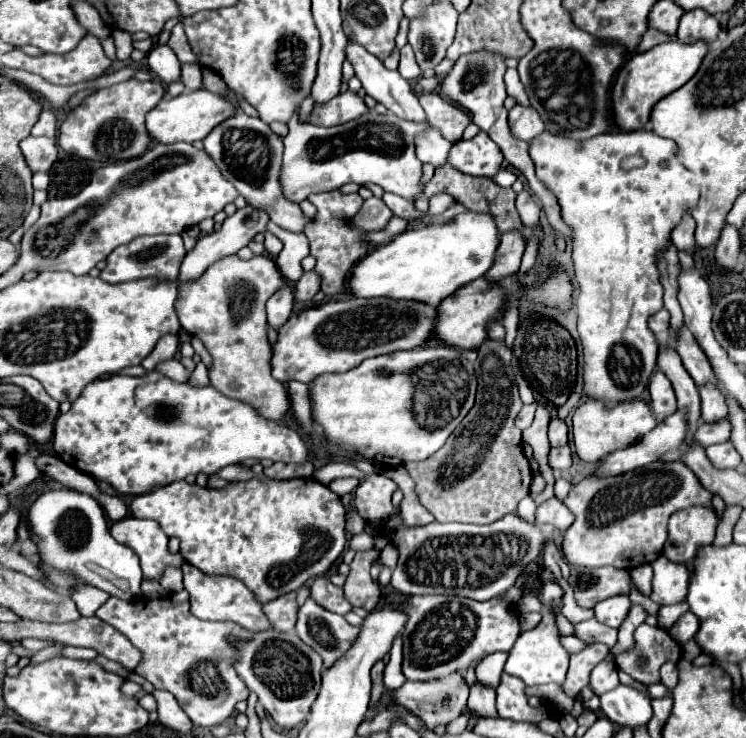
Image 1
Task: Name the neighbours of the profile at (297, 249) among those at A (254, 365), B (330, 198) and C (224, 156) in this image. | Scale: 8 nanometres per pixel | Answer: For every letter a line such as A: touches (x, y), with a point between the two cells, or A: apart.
A: touches (279, 270)
B: touches (307, 242)
C: touches (285, 228)

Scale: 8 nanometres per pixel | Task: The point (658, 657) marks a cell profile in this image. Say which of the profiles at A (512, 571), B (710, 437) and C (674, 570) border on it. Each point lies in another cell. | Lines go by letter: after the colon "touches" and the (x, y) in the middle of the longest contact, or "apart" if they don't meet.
A: apart
B: apart
C: apart

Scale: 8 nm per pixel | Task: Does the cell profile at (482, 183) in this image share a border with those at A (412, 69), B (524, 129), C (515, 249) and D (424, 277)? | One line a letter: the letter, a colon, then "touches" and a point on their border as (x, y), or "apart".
A: apart
B: apart
C: touches (517, 231)
D: touches (490, 216)

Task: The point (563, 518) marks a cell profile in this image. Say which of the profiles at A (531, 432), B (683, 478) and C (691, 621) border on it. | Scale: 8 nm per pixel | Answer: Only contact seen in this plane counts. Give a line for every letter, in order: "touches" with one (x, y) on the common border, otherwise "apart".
A: touches (546, 500)
B: touches (572, 514)
C: apart

